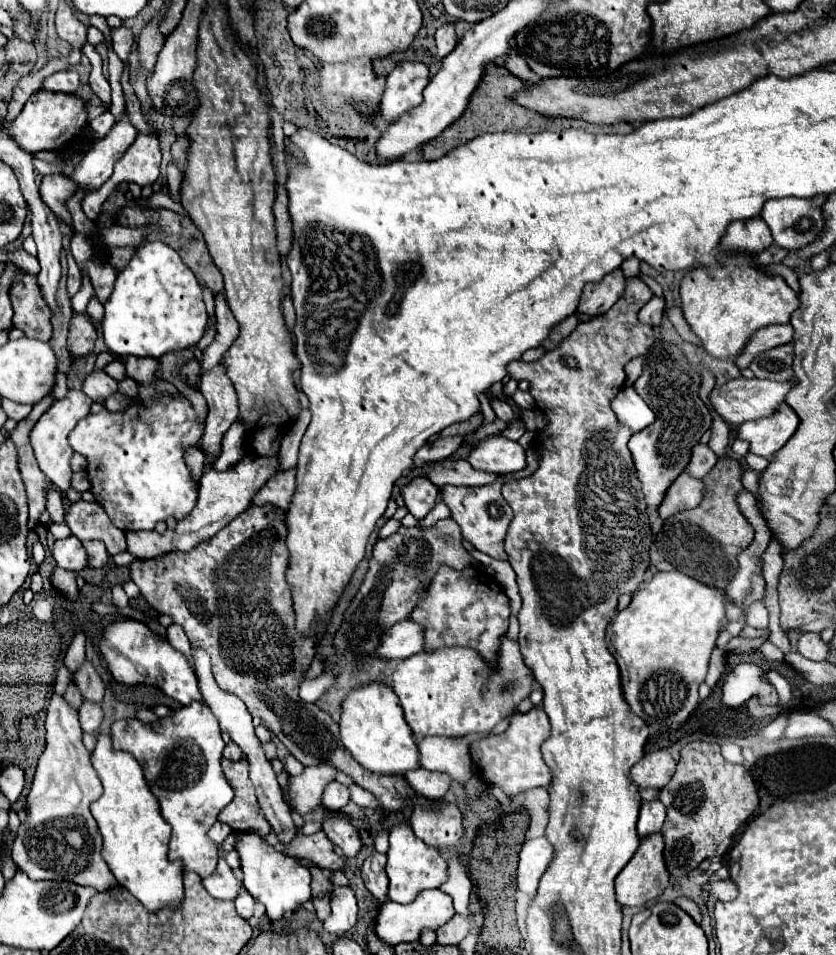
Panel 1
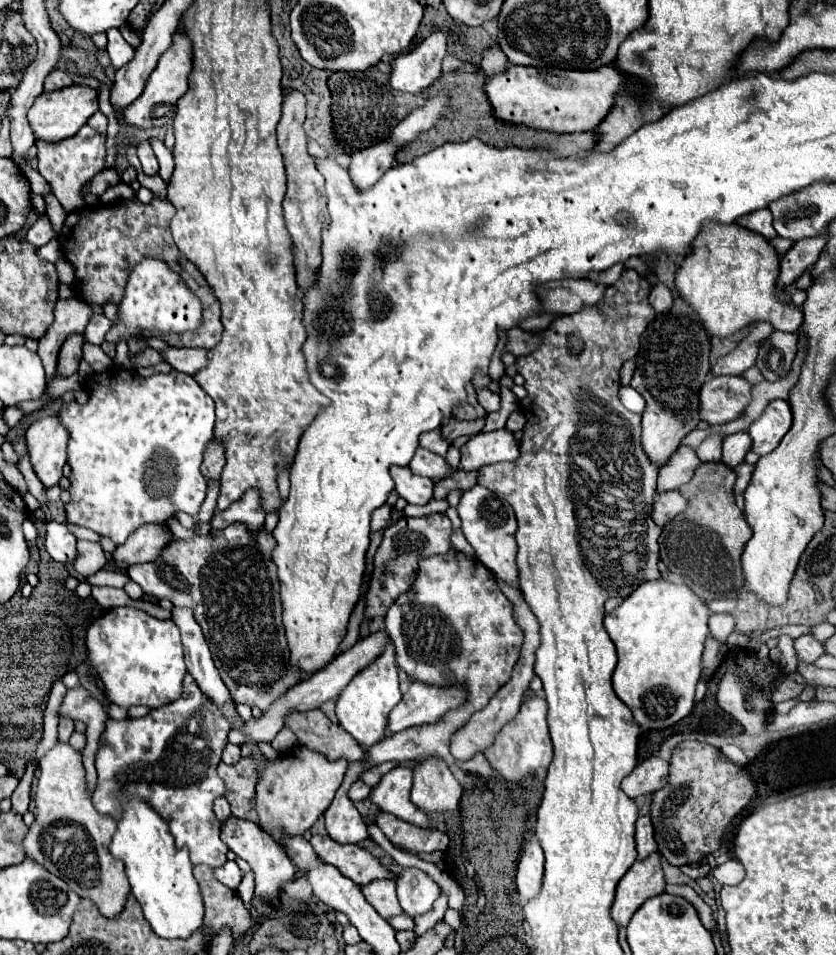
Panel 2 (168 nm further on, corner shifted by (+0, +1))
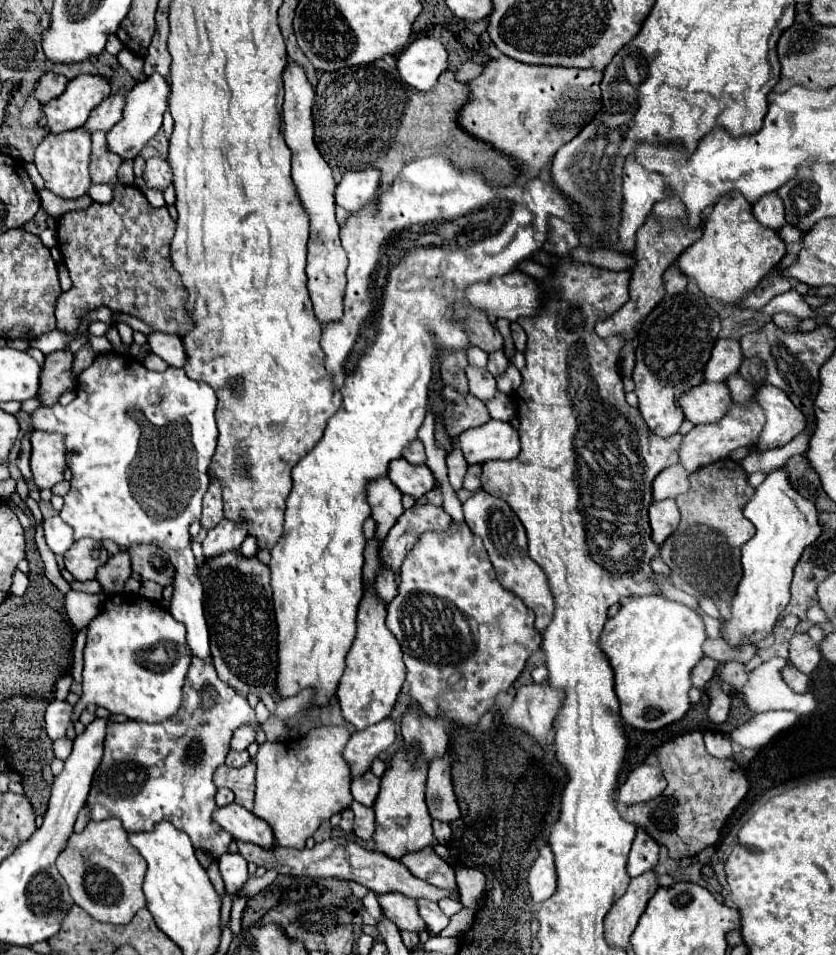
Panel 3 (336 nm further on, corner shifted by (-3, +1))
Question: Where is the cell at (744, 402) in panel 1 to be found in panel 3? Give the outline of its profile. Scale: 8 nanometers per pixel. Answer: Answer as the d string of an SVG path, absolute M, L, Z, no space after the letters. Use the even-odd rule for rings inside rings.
M701 383L679 399L685 419L695 425L713 423L727 415L731 405L731 389L727 383Z

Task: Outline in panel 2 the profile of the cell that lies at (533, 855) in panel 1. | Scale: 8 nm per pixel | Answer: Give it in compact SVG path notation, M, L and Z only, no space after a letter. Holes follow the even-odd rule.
M532 837L530 843L524 845L524 853L518 863L518 875L516 875L518 893L524 901L538 895L538 891L542 889L542 877L544 877L544 851L538 839Z

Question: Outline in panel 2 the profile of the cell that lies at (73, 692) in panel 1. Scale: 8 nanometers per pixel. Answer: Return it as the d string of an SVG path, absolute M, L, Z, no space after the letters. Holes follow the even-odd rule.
M62 719L60 725L58 725L58 741L68 743L72 731L74 731L74 721L70 721L70 719Z

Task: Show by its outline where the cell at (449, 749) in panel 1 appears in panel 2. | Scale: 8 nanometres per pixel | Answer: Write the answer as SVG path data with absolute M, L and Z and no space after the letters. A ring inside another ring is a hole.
M390 761L390 763L382 763L382 765L376 765L376 767L368 769L368 771L364 771L360 779L362 779L364 783L368 783L370 787L374 787L374 785L380 781L380 777L382 777L382 775L386 775L386 773L388 773L390 769L394 769L394 767L396 767L396 763L392 763L392 761Z

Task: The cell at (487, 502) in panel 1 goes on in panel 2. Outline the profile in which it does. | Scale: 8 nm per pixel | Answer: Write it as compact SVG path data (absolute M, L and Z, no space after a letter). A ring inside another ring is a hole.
M476 485L462 495L458 503L458 515L462 519L462 531L466 535L466 541L474 547L476 559L482 561L492 571L496 581L504 581L518 587L518 565L516 565L518 545L514 539L516 517L510 503L494 495L490 489Z

